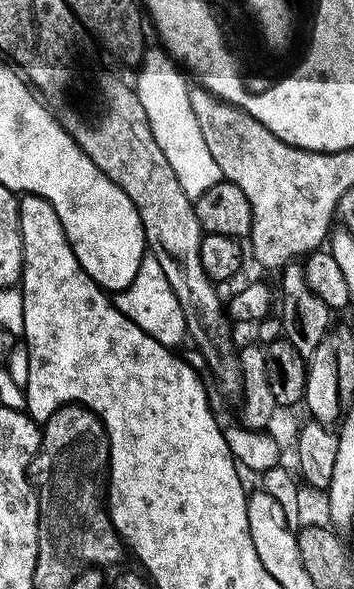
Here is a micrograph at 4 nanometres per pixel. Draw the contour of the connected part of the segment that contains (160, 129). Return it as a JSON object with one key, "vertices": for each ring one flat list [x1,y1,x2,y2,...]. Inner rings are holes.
{"vertices":[[154,47,144,51,143,60,137,66,139,77,133,80,133,87,137,98,141,98,145,118,149,118,149,130,153,130,157,146,161,146,161,154,165,154,169,166,173,166,173,174,177,174,181,190,194,198,205,194,209,186,217,186,217,182,223,179,221,166,217,166,213,154,209,154,209,146,205,146,205,137,201,135,201,126,197,126,197,114,193,114,193,106,189,102,188,77,162,47]]}

